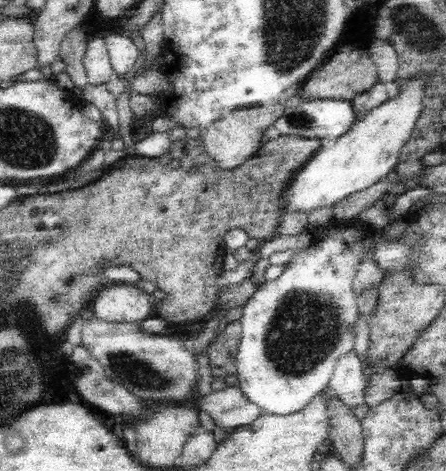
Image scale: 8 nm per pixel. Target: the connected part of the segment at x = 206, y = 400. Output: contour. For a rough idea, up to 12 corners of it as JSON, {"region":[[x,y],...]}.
{"region":[[239,386],[199,398],[216,426],[229,431],[263,413]]}

